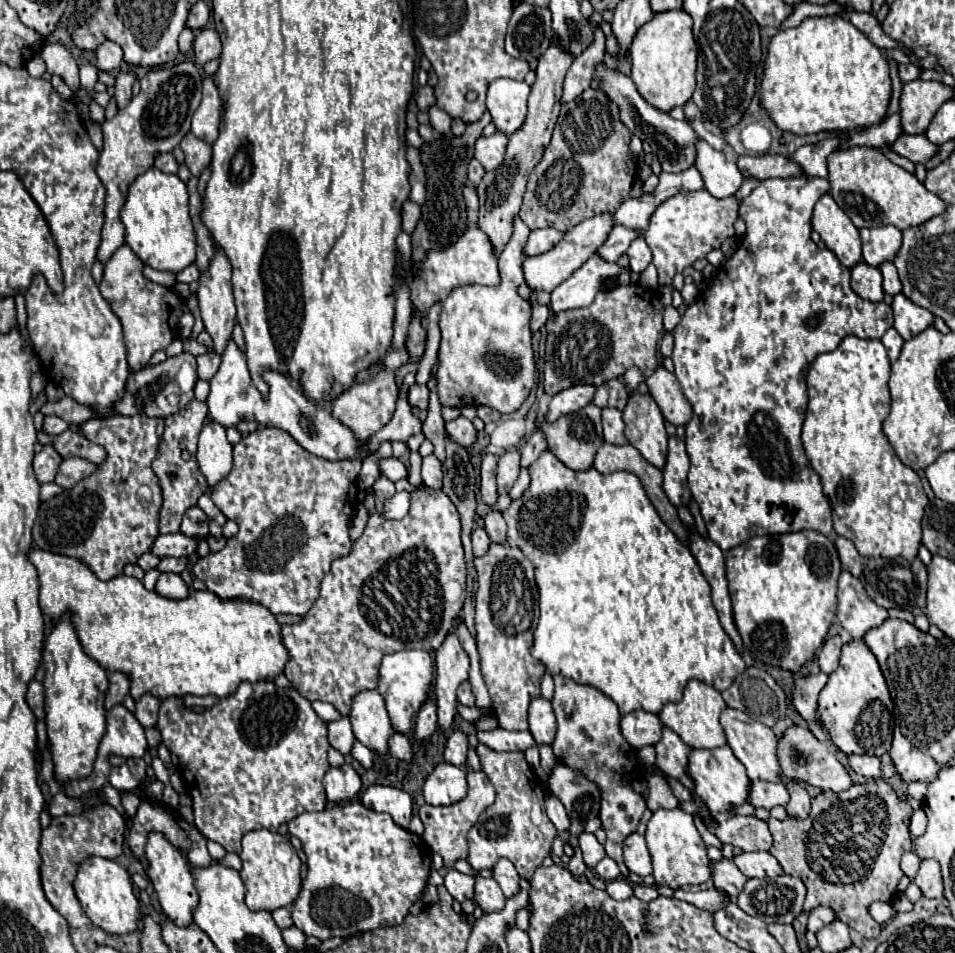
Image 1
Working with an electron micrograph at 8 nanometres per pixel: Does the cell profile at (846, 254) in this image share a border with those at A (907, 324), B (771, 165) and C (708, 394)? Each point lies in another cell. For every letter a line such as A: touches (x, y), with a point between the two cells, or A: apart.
A: apart
B: apart
C: touches (813, 208)

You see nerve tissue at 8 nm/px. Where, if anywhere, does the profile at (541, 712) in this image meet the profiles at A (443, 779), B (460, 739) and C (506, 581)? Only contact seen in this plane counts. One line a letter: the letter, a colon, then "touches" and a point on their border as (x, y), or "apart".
A: apart
B: apart
C: touches (527, 711)

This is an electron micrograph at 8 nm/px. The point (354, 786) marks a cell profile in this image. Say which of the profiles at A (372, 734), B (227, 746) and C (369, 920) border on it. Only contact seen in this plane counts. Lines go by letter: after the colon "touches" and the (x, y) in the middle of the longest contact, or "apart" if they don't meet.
A: apart
B: touches (323, 785)
C: touches (340, 803)

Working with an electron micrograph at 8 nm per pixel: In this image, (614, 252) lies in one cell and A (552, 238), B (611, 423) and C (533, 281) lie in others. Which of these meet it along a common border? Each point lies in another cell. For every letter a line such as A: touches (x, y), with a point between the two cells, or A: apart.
A: apart
B: apart
C: touches (605, 238)

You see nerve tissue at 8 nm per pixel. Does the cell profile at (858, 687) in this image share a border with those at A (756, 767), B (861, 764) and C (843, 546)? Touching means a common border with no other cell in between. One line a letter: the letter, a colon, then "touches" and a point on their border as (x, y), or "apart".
A: apart
B: touches (864, 753)
C: apart

